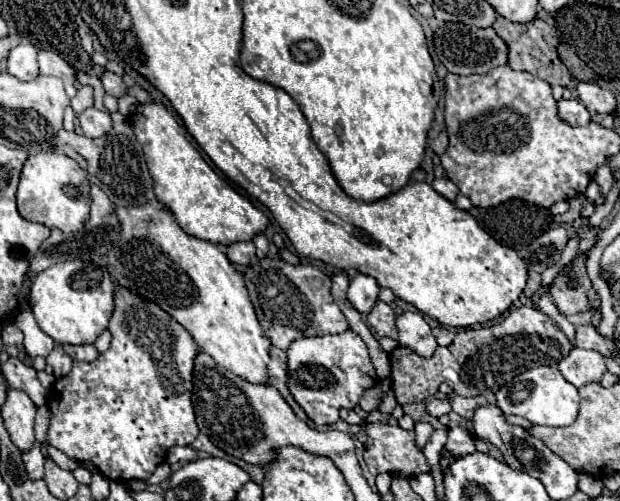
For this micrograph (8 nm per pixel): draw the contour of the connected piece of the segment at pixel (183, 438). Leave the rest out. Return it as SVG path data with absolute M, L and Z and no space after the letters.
M116 287L114 301L116 307L108 327L112 333L110 349L92 363L74 361L72 371L52 385L56 405L48 405L52 419L46 441L74 461L96 465L110 481L148 479L152 471L166 461L170 447L192 445L198 437L192 407L192 361L198 347L190 333L158 305L152 305L120 287Z

